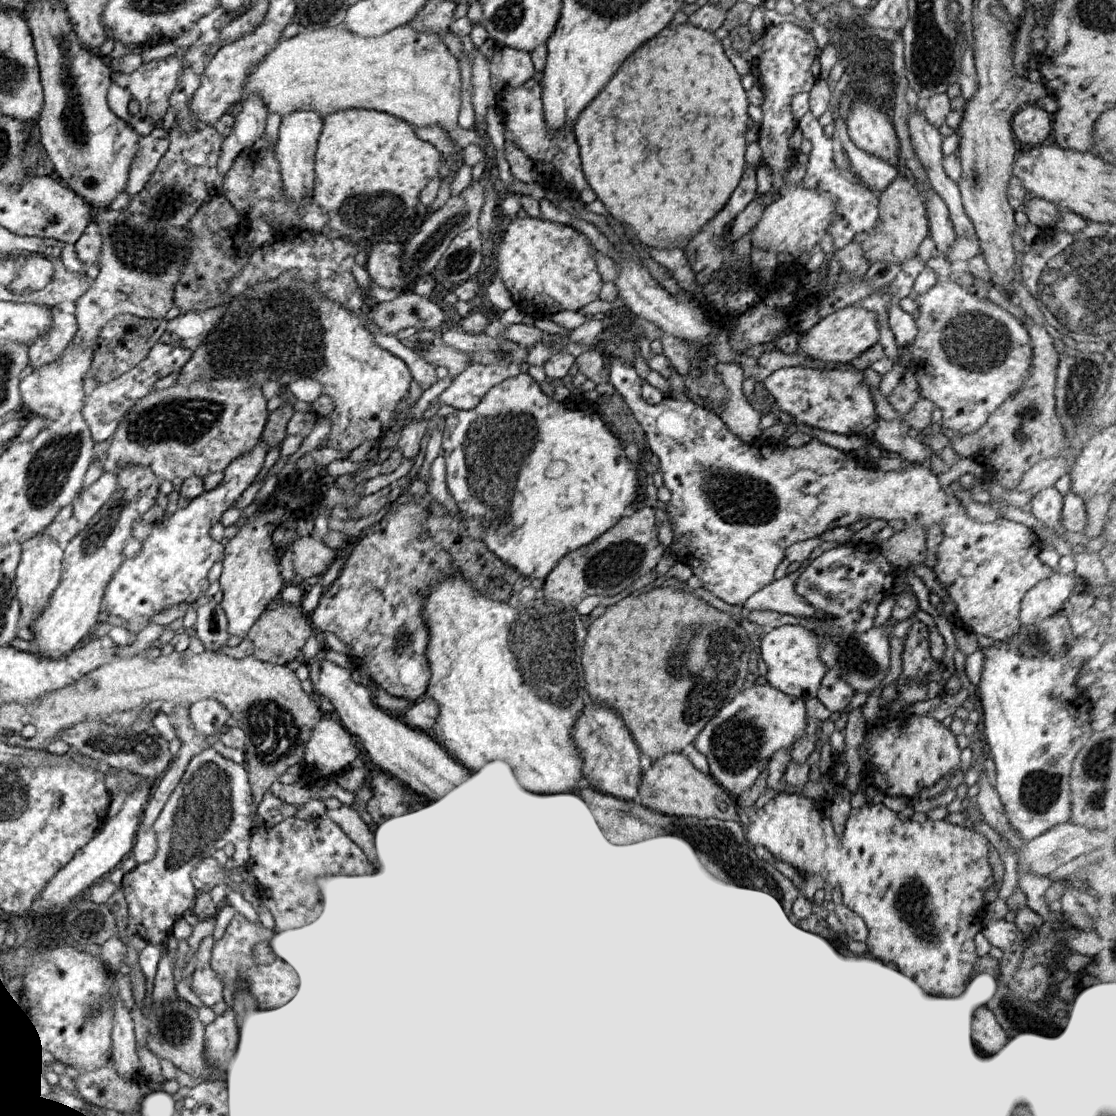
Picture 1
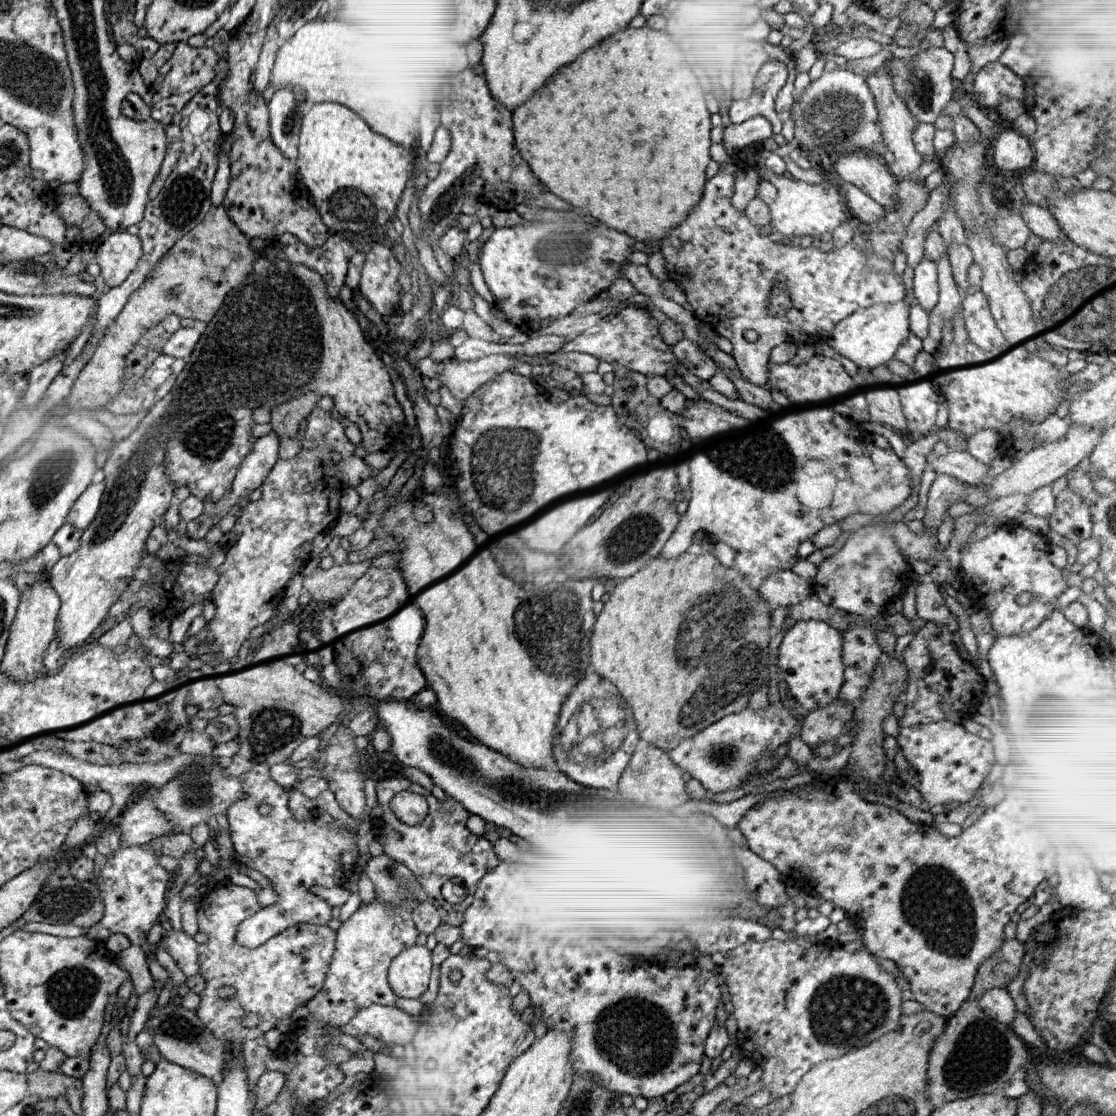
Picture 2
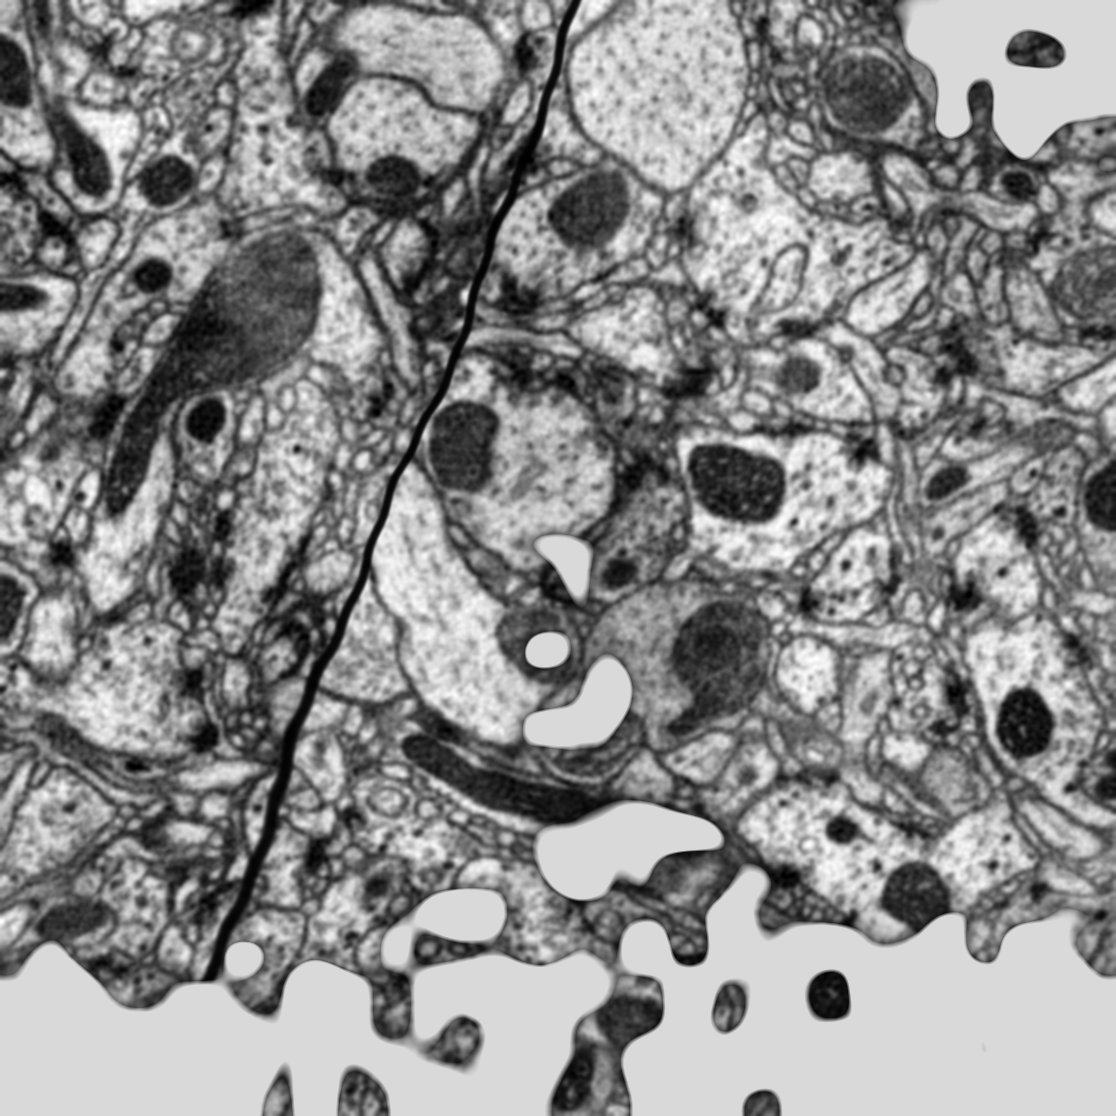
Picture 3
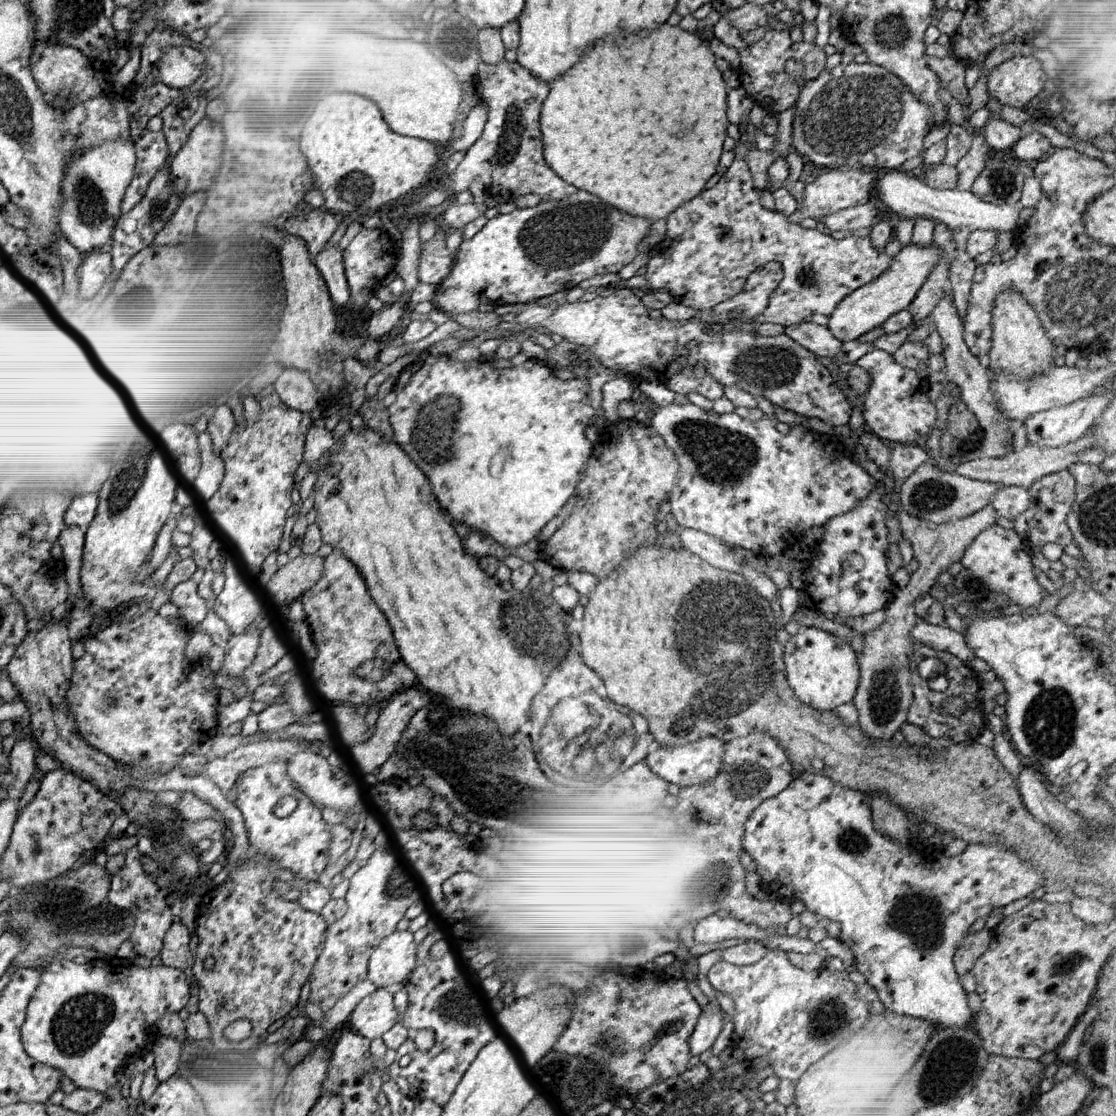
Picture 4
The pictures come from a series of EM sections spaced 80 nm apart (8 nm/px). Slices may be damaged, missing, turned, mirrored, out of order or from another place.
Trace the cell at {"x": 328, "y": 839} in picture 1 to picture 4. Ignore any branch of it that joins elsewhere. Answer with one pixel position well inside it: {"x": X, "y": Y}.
{"x": 298, "y": 838}

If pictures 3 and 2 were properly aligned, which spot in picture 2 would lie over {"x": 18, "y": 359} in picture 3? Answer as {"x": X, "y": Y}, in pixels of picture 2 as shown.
{"x": 33, "y": 375}

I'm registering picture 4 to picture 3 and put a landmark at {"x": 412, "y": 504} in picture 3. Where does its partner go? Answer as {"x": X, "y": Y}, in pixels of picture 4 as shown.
{"x": 395, "y": 495}

